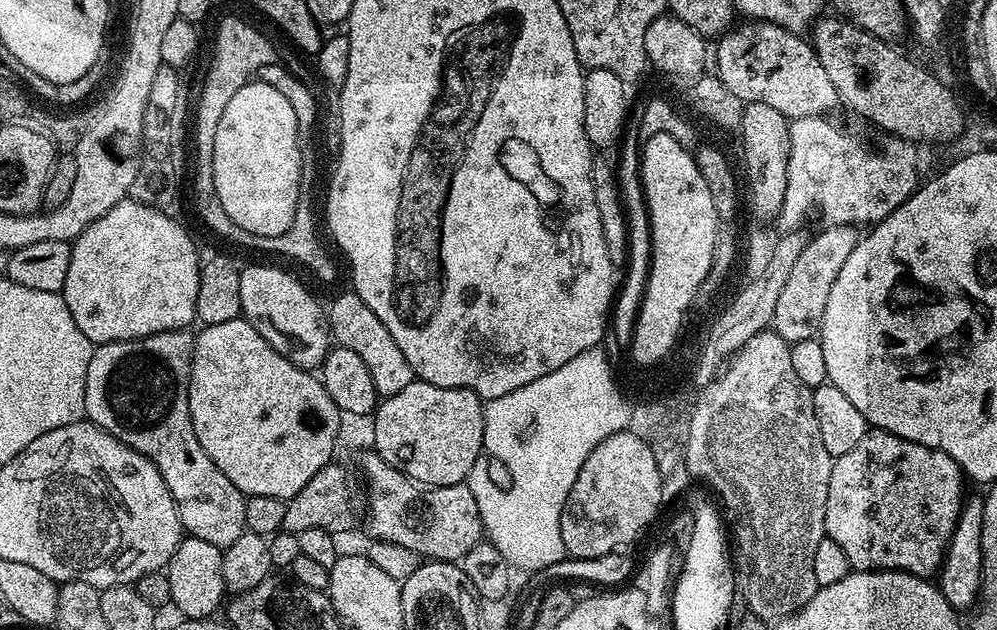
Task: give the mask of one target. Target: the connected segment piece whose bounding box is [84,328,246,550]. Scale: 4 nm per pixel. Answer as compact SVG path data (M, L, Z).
M175 328L137 340L119 340L93 347L90 366L86 370L84 415L91 423L97 424L147 460L152 460L174 498L185 533L202 538L202 542L210 542L210 546L218 546L223 550L238 542L246 530L246 497L238 490L238 486L234 486L234 482L230 482L230 478L226 478L226 474L222 474L222 470L218 470L218 466L214 466L214 462L210 462L210 454L202 450L202 442L198 442L198 434L194 434L188 401L193 343L191 331Z

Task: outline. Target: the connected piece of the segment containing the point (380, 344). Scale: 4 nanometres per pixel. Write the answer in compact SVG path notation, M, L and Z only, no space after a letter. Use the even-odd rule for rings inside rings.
M347 290L341 296L332 300L332 305L326 308L326 323L330 329L330 336L339 347L354 350L358 358L370 370L370 378L374 382L377 397L393 396L398 390L406 390L413 382L412 367L406 362L406 354L398 350L398 342L390 338L390 330L382 326L382 318L362 302L362 298L355 290Z

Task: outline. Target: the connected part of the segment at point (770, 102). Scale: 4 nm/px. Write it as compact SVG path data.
M753 20L743 22L744 24L735 25L719 37L718 46L714 48L714 64L716 60L718 68L716 75L742 103L773 107L791 121L802 117L829 115L836 106L839 107L836 88L832 85L814 47L805 37L774 23Z

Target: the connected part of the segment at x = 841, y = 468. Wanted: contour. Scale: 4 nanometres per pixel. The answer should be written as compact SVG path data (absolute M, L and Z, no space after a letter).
M869 430L865 432L862 442L858 442L858 446L854 446L854 450L835 457L832 461L830 490L826 494L826 526L824 527L824 535L827 539L838 542L838 546L842 546L842 550L848 559L849 569L858 572L891 570L894 572L909 572L915 576L923 576L925 578L935 577L944 563L944 553L948 551L948 543L952 541L952 535L962 511L960 503L964 500L964 484L966 485L966 477L960 471L958 462L954 462L954 458L950 458L950 454L927 448L921 444L915 444L906 438L898 438L889 432Z

